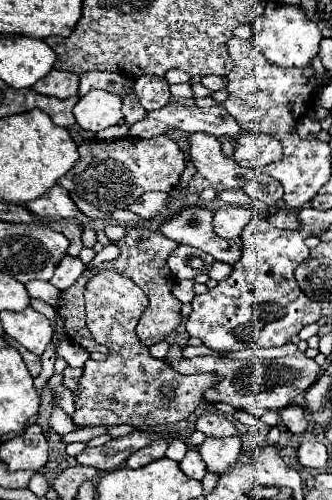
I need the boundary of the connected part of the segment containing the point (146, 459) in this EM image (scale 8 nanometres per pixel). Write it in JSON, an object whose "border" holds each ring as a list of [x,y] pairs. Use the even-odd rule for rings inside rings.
{"border":[[[157,439],[155,443],[151,443],[151,445],[135,451],[135,453],[127,459],[127,467],[139,469],[139,467],[143,467],[143,465],[147,465],[147,463],[151,463],[151,461],[157,461],[157,459],[165,457],[165,451],[167,451],[167,441]]]}

